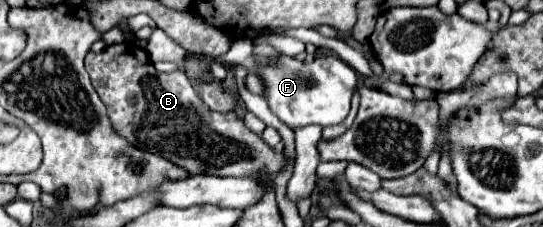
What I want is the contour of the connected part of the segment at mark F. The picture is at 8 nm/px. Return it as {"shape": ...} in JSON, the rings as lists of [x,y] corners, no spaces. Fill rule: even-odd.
{"shape":[[[254,45],[254,55],[262,57],[280,57],[278,65],[260,69],[260,77],[266,83],[266,99],[270,105],[270,111],[278,115],[280,121],[284,121],[288,127],[306,127],[306,125],[338,125],[346,119],[350,111],[350,99],[358,85],[358,73],[344,63],[336,55],[324,55],[314,59],[312,63],[302,63],[298,59],[286,57],[272,49],[270,45]]]}

